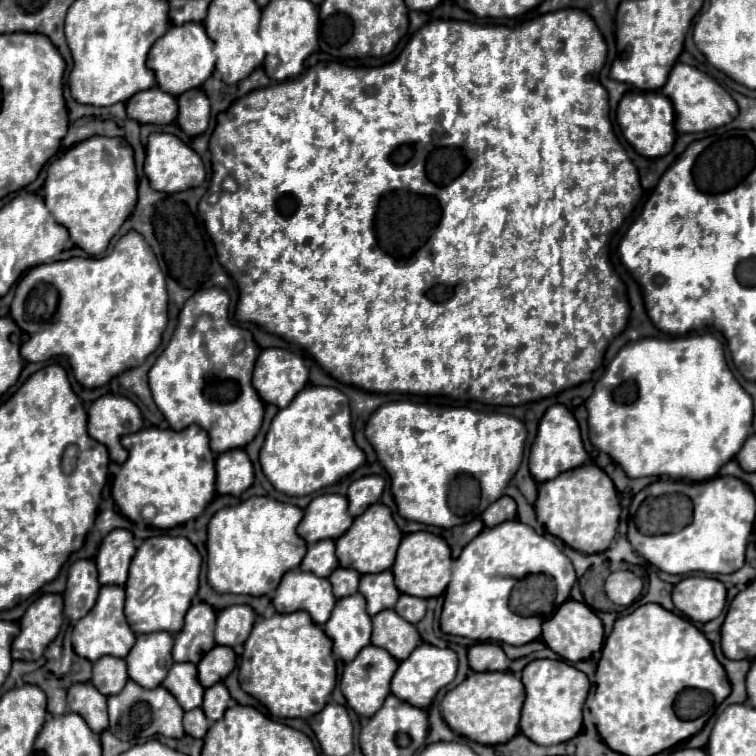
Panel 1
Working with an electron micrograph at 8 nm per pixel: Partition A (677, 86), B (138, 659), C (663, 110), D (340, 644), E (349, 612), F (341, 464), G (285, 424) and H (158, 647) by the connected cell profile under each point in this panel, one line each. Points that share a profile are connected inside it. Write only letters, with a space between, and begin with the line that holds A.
A
B H
C
D E
F G

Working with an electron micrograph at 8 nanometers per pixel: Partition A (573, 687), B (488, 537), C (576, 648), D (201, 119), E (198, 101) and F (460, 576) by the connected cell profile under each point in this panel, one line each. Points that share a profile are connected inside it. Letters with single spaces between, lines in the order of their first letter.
A
B F
C
D E

